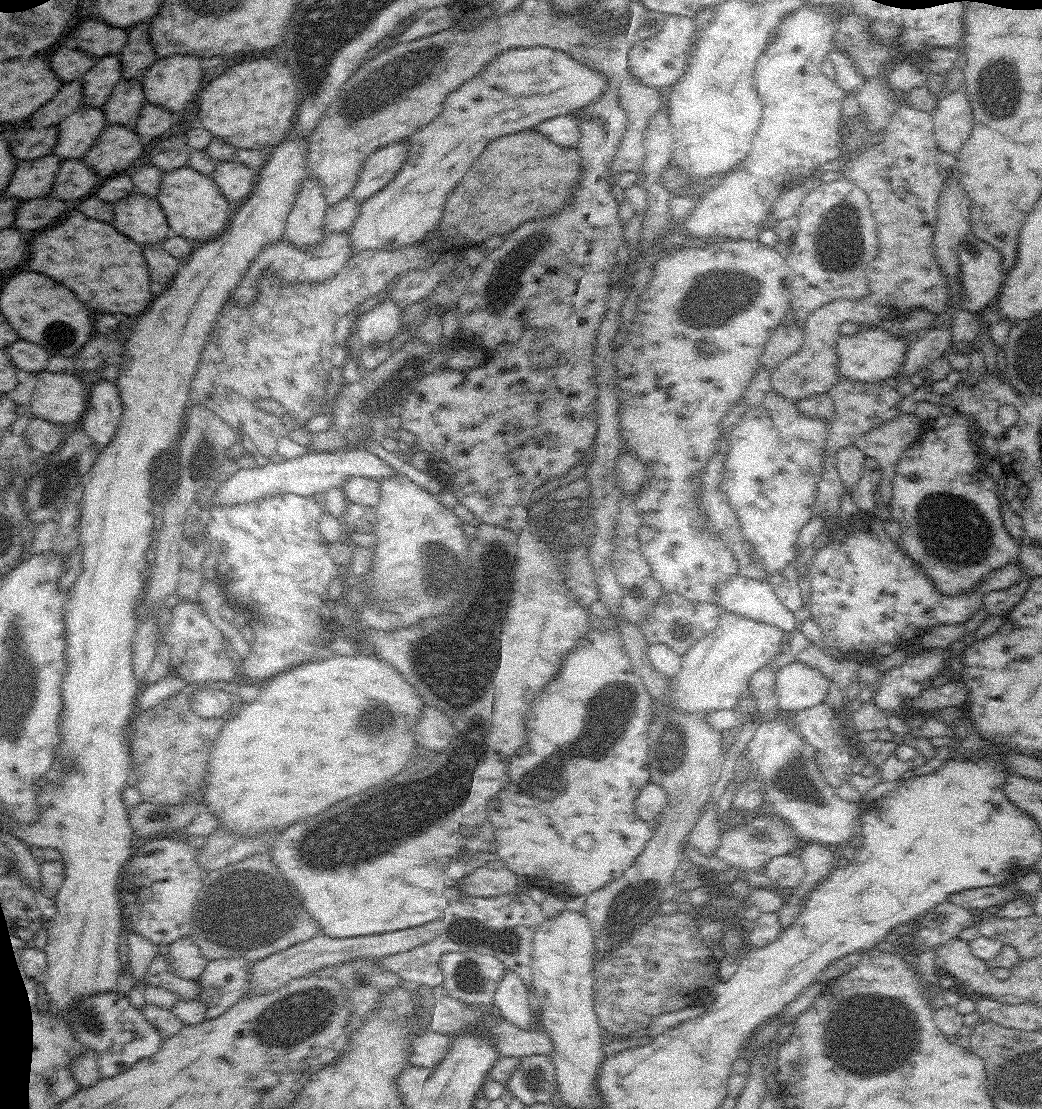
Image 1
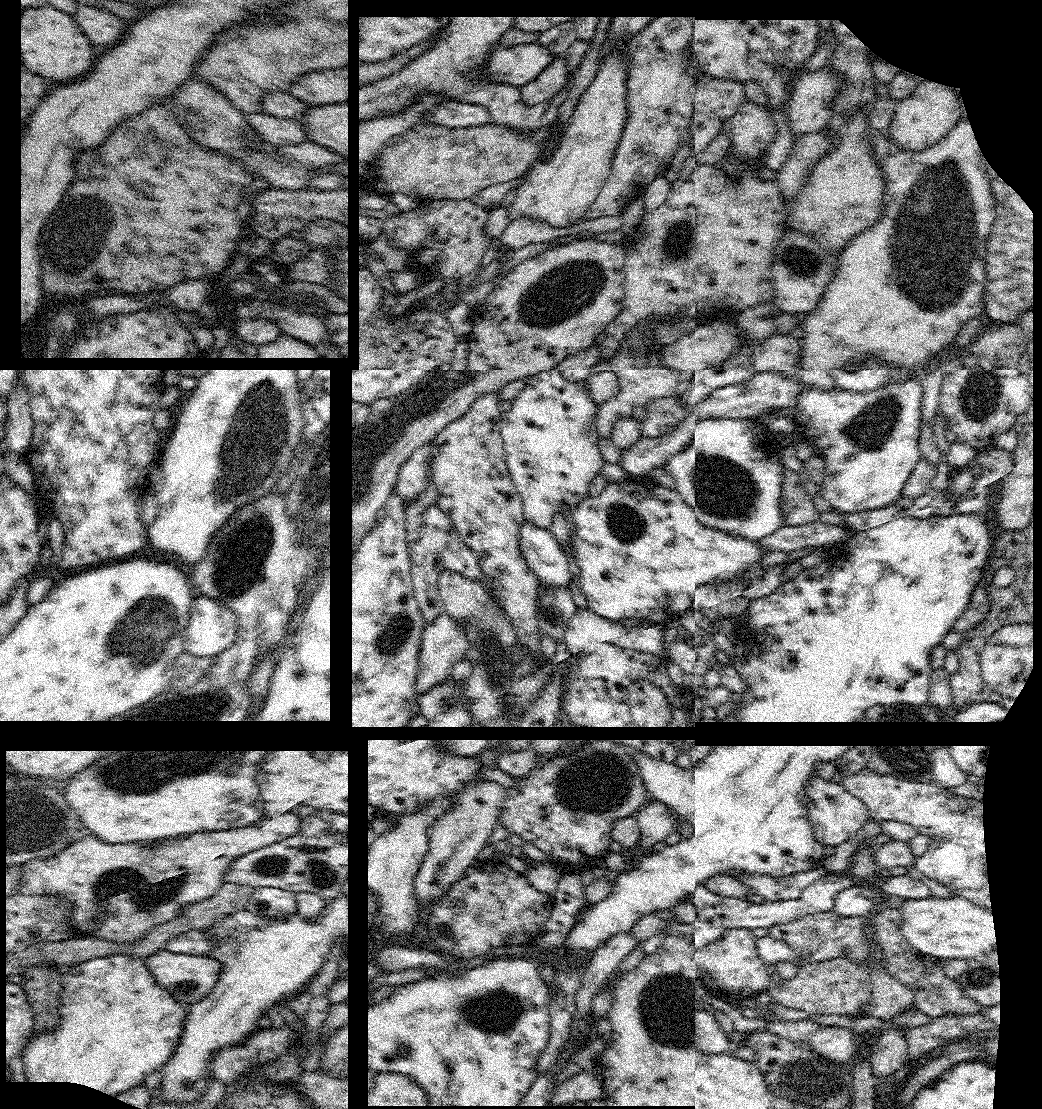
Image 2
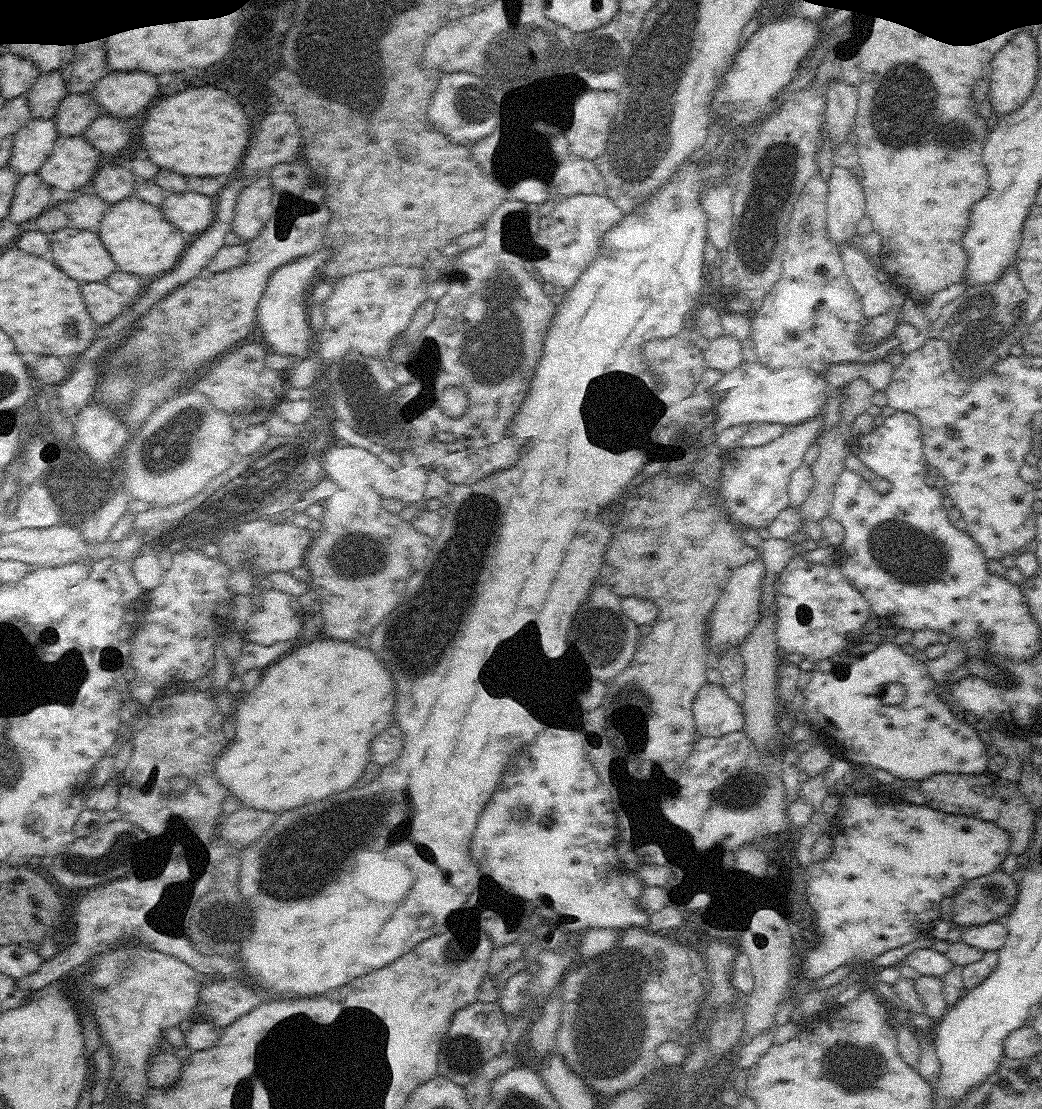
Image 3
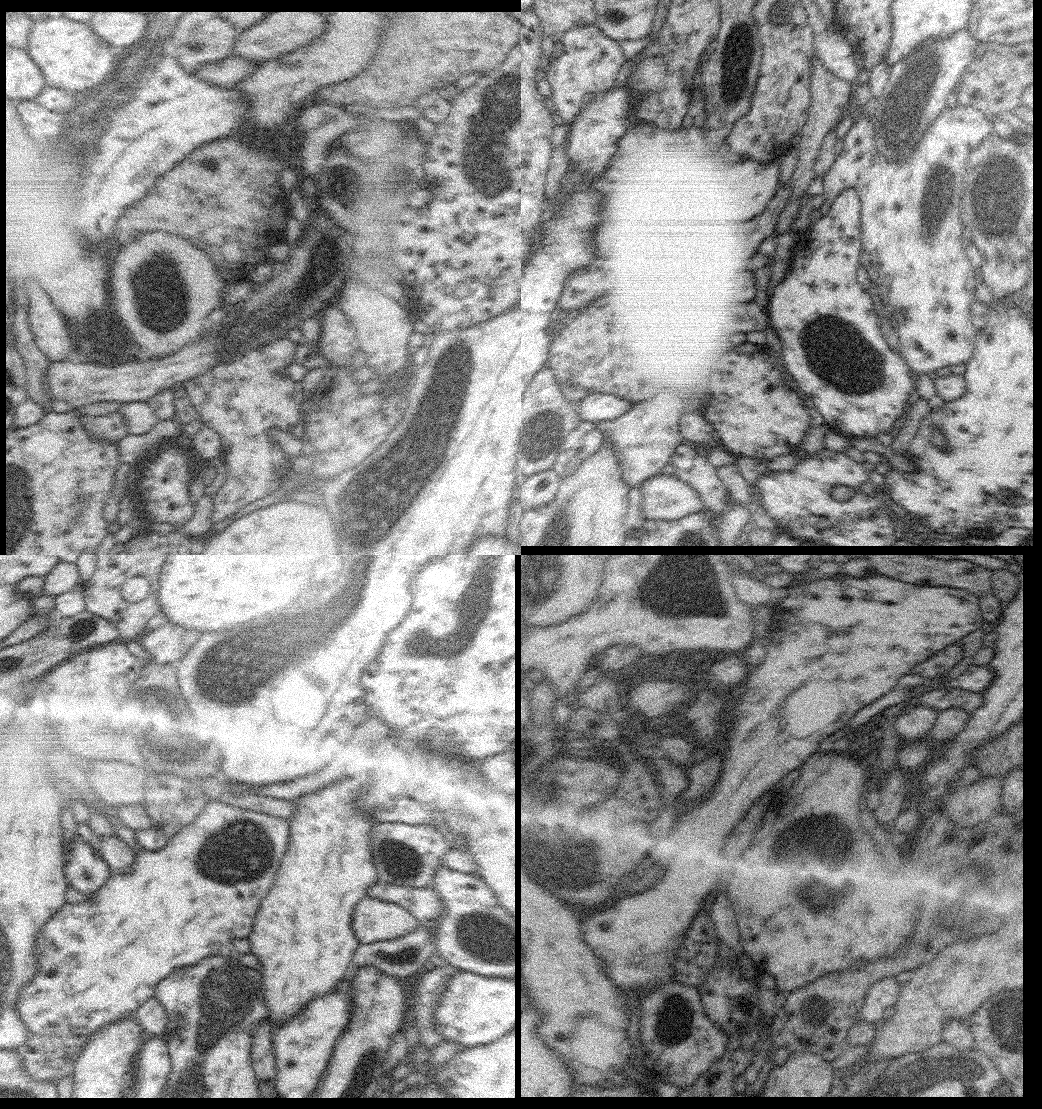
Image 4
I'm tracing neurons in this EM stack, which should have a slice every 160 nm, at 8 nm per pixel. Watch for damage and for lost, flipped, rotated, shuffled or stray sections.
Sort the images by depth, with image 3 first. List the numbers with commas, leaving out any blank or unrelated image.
3, 4, 1, 2

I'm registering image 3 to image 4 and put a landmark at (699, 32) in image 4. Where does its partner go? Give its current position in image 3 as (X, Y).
(712, 225)

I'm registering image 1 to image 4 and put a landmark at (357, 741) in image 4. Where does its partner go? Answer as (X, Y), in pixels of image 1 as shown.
(489, 872)

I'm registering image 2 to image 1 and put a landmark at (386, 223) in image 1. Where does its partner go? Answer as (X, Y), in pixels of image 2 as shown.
(315, 133)

